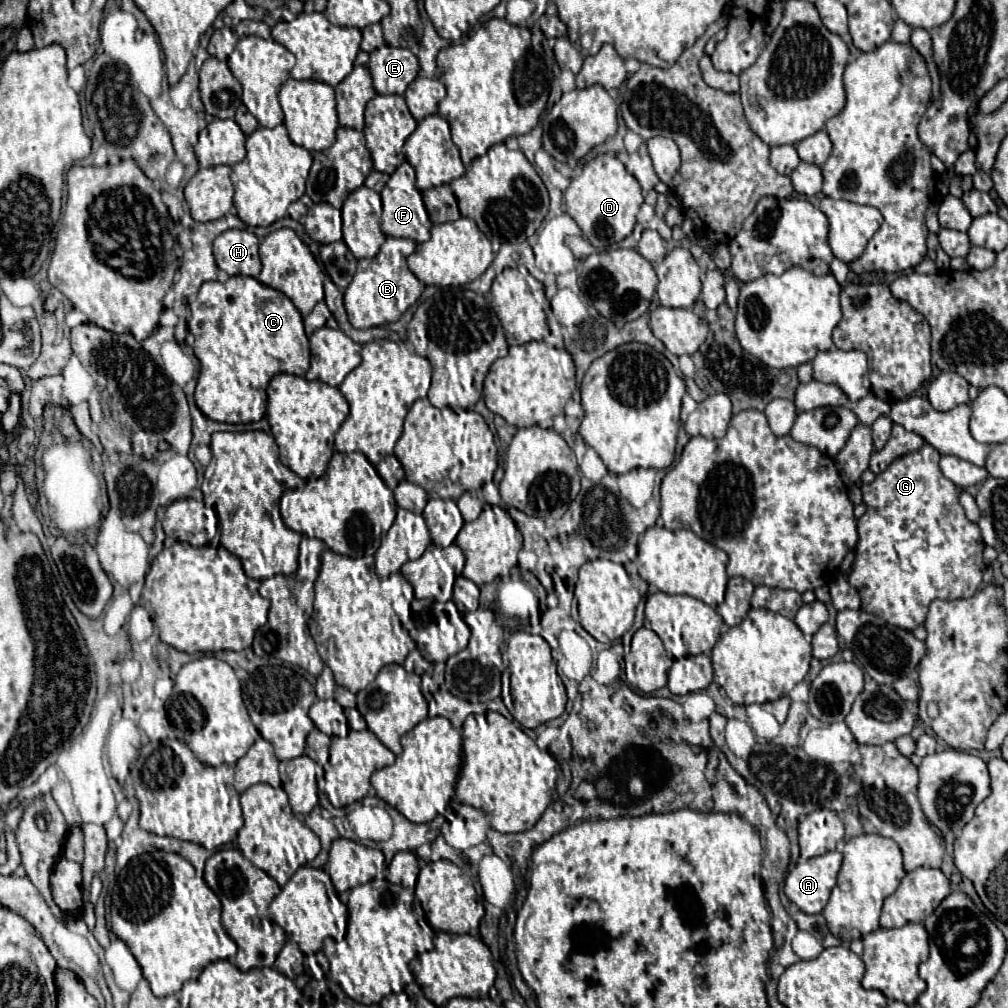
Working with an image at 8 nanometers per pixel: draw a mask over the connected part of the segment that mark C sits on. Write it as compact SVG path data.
M231 276L225 282L205 282L199 288L197 302L190 304L190 311L189 332L195 336L193 352L199 358L195 404L207 418L227 424L261 420L267 410L265 388L269 380L281 372L295 376L307 374L311 352L303 330L303 318L283 292L273 290L251 276Z

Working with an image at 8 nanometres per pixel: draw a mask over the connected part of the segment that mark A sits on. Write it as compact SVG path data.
M833 850L819 858L803 858L785 878L785 896L805 914L819 914L837 882L843 856Z

